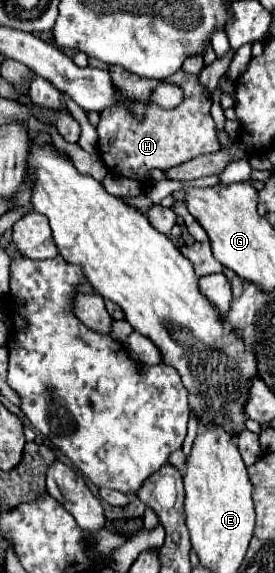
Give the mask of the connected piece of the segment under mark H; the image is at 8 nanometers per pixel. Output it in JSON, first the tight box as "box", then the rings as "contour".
{"box":[97,66,221,182],"contour":[[[111,66],[109,74],[113,86],[117,88],[119,94],[123,94],[125,100],[143,102],[147,106],[147,112],[141,120],[131,116],[131,112],[123,104],[113,104],[101,112],[101,122],[97,126],[99,154],[111,174],[147,182],[149,180],[147,174],[153,168],[167,170],[171,166],[179,166],[181,162],[193,160],[201,154],[211,154],[221,150],[215,132],[215,122],[211,118],[211,96],[201,86],[199,76],[189,76],[183,68],[177,70],[171,76],[171,82],[183,86],[185,100],[175,110],[161,110],[155,104],[149,104],[149,94],[153,88],[151,84],[155,84],[155,80],[133,76],[121,66]]]}

